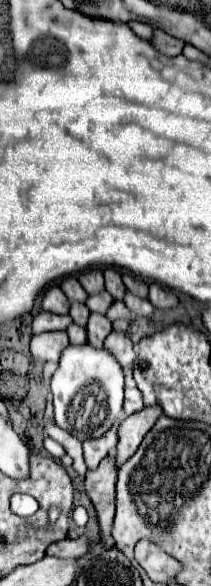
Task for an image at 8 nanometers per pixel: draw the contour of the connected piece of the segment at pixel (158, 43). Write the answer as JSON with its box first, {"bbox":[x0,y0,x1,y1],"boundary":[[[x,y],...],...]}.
{"bbox":[151,28,185,56],"boundary":[[[153,28],[151,44],[155,50],[159,50],[161,54],[167,54],[167,56],[179,56],[183,52],[183,46],[185,46],[183,40],[177,40],[177,38],[161,32],[159,28]]]}

